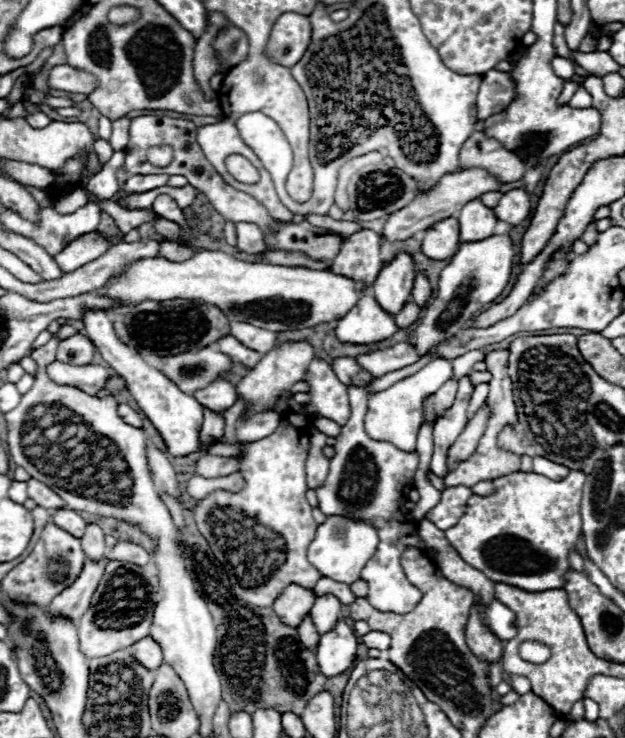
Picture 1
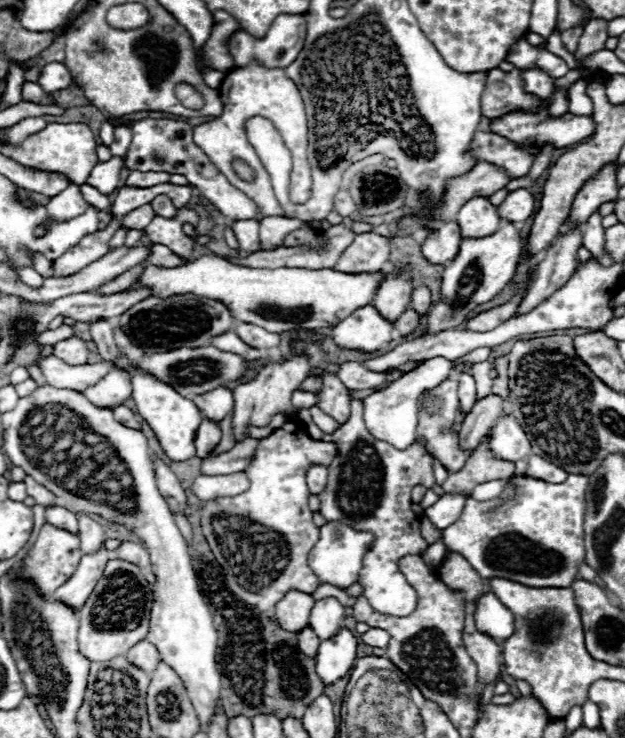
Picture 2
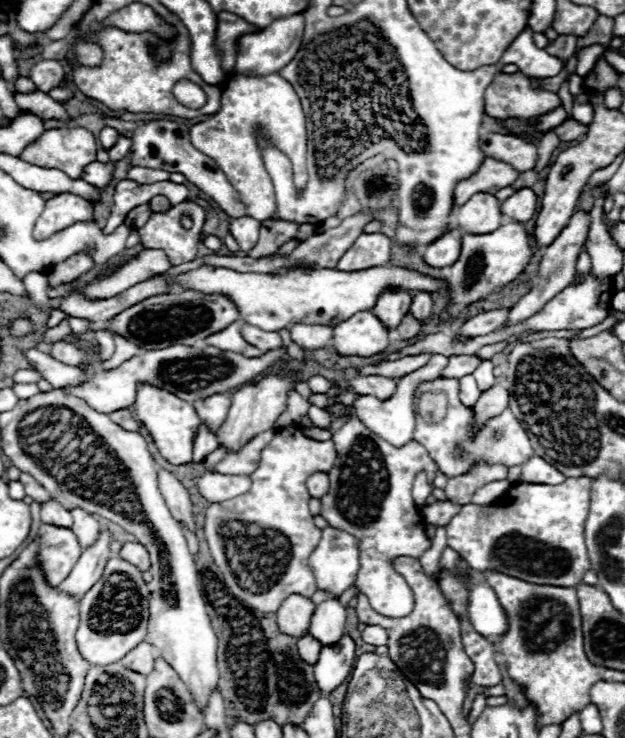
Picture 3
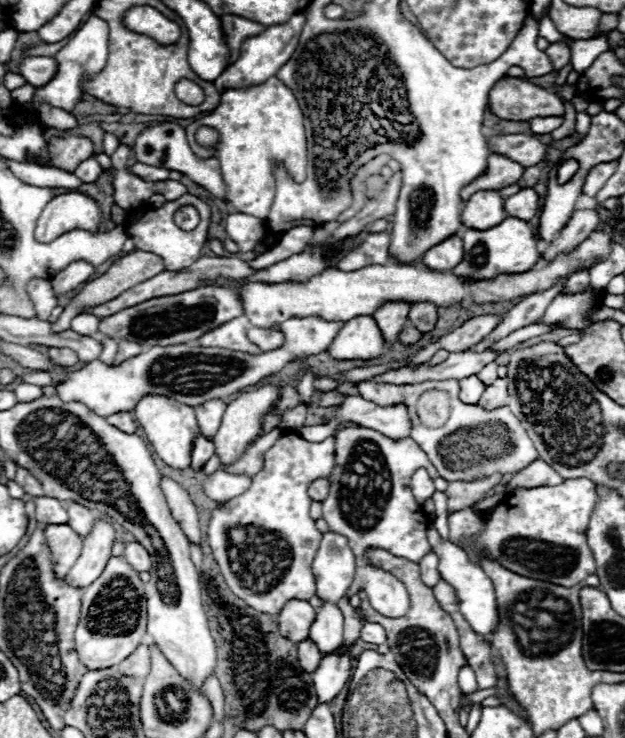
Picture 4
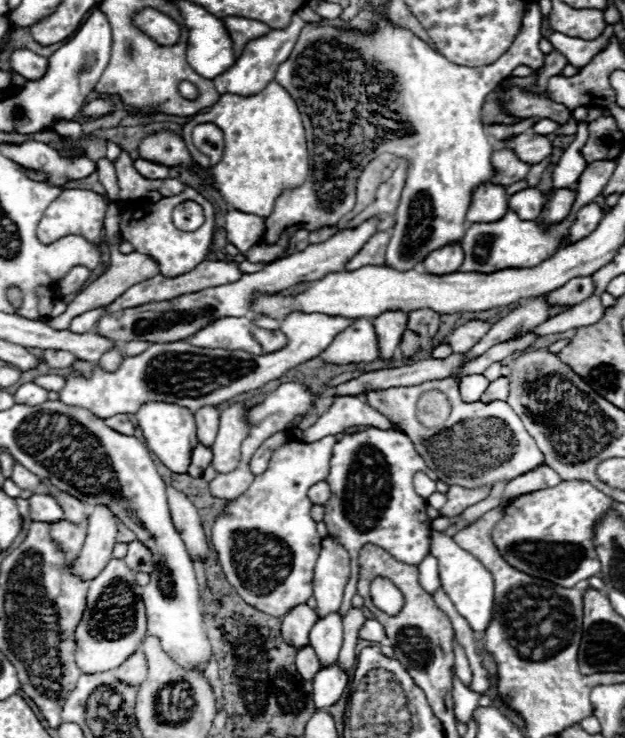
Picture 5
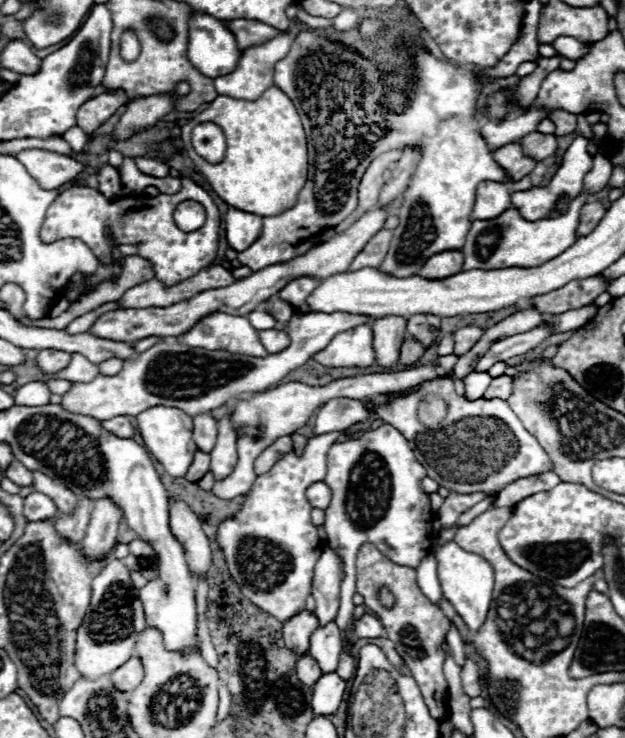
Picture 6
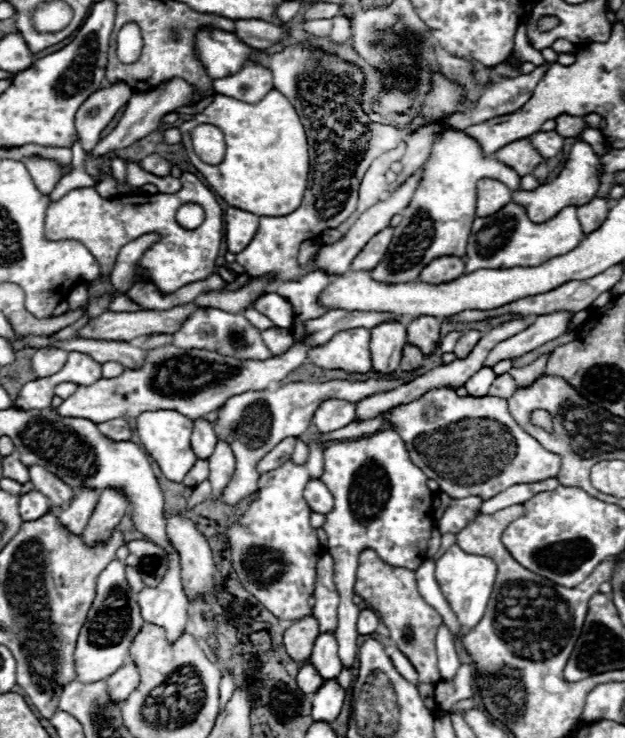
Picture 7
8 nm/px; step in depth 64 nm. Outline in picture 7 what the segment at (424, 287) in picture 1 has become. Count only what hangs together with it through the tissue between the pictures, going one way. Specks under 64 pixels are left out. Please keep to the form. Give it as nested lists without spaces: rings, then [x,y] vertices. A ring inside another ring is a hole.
[[[418,316],[408,324],[408,342],[418,346],[424,356],[440,342],[440,320],[434,316]]]

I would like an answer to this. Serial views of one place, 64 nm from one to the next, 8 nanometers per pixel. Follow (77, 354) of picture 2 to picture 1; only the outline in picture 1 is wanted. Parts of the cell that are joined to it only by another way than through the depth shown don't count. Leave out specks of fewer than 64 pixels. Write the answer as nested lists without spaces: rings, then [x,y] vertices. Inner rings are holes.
[[[76,334],[72,338],[66,338],[60,342],[58,346],[58,354],[56,358],[60,362],[74,362],[74,364],[90,364],[92,358],[94,358],[94,344],[88,336],[82,336],[82,334]]]

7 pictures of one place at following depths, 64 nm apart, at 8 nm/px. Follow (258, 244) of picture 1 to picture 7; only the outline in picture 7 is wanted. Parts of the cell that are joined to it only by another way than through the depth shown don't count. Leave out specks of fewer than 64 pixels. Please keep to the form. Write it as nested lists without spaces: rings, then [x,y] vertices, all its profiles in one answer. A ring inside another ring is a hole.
[[[228,208],[224,212],[224,222],[226,222],[228,250],[238,254],[252,242],[254,234],[260,226],[260,216],[240,210],[240,208]]]

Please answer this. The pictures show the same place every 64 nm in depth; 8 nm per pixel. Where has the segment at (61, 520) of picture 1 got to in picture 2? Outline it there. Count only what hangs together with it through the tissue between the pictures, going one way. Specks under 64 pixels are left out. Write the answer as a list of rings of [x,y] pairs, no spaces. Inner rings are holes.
[[[50,506],[46,508],[46,520],[52,526],[58,526],[62,530],[70,530],[74,534],[78,534],[78,518],[74,512],[62,508],[62,506]]]

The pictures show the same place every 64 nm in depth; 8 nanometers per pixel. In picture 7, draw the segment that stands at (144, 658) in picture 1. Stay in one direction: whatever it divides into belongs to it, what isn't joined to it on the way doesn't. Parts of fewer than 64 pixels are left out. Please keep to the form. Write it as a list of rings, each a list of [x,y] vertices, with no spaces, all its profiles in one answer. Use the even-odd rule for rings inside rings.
[[[126,662],[126,666],[116,670],[106,682],[108,682],[110,696],[114,700],[118,700],[118,702],[124,702],[128,698],[128,694],[138,686],[140,672],[138,672],[134,662]]]

